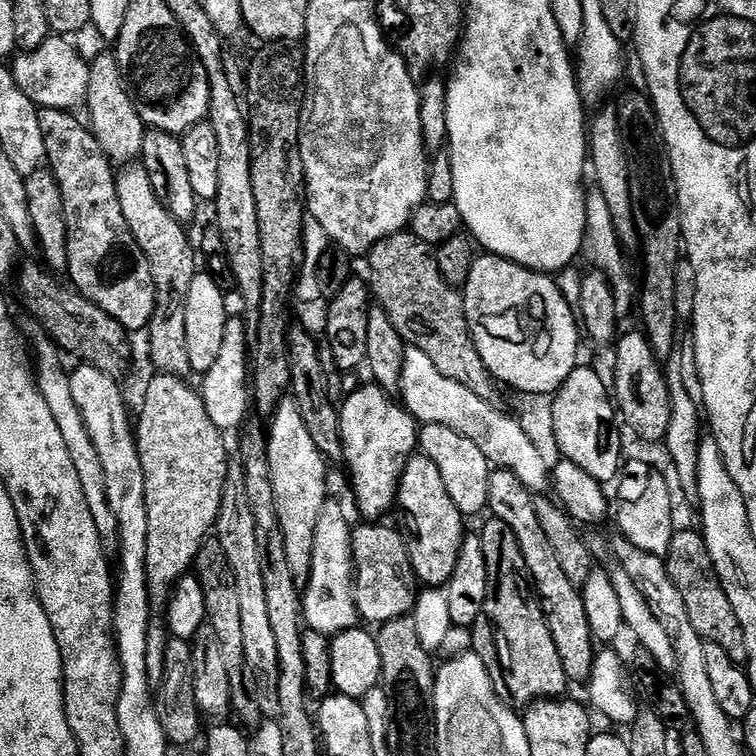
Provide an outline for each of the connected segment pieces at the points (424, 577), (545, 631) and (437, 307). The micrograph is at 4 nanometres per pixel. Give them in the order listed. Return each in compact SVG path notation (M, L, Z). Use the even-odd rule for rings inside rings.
M413 454L403 461L394 504L398 512L400 508L399 527L417 581L421 585L429 584L432 588L439 584L440 587L447 585L448 579L454 574L454 566L458 564L460 546L466 535L466 520L461 516L458 506L454 506L454 498L450 498L438 466L434 466L428 456Z
M488 518L484 529L478 532L482 542L482 554L486 554L486 602L482 606L482 614L471 629L471 647L482 658L486 670L492 679L494 690L498 698L504 701L513 710L527 710L534 702L560 698L570 688L570 681L562 668L562 659L559 658L554 638L548 628L548 619L541 608L541 601L530 583L526 562L523 560L522 546L514 530L506 522L497 518Z
M410 230L395 232L378 241L366 260L372 271L370 287L375 303L386 310L400 337L427 354L446 378L474 390L478 398L491 401L494 380L468 330L463 295L442 278L433 245L422 242Z

